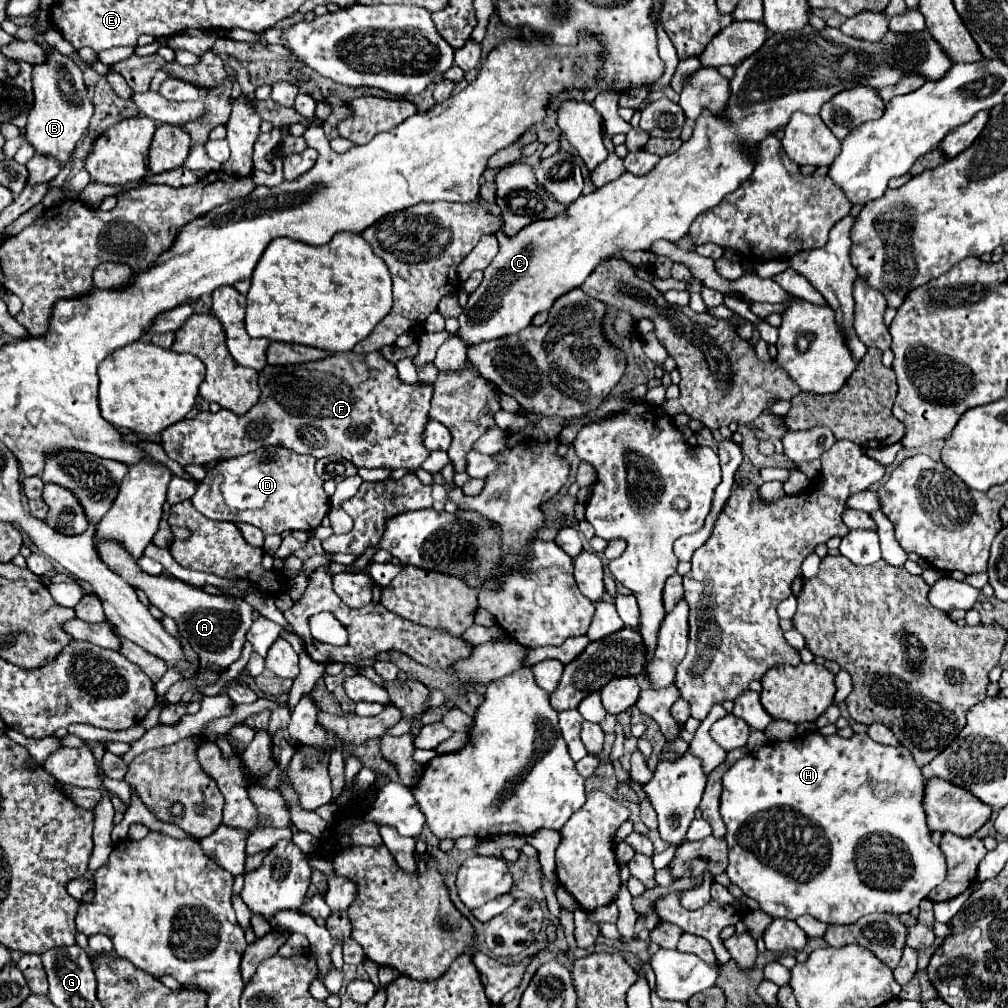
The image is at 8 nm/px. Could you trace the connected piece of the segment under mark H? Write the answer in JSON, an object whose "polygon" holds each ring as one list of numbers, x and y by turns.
{"polygon":[[818,731,794,737,790,741,770,741,762,749,748,753,738,759,724,775,722,775,722,793,720,793,720,815,726,823,726,843,730,849,730,881,742,889,744,895,758,901,760,911,772,917,796,919,798,915,812,915,814,919,828,925,850,925,868,913,910,913,912,907,918,907,928,893,938,887,946,877,946,859,936,843,932,843,932,833,926,825,926,813,922,807,924,799,924,777,922,769,916,765,914,755,906,747,888,747,876,743,868,737,868,733,852,735,850,739,830,735,824,737]]}

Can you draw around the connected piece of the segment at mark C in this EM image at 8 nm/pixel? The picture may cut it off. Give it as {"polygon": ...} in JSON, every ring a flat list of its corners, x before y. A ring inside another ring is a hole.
{"polygon":[[806,25,800,31,772,33,766,43,746,57,742,63,734,67,734,77,730,81,730,99,726,109,716,115,708,109,696,119,692,137,680,145,678,151,660,159,660,163,646,175,636,177,632,173,622,173,618,179,598,187,590,195,582,195,576,203,568,205,568,211,554,219,540,219,526,225,518,235,506,237,498,231,500,251,494,261,486,267,484,279,480,287,470,293,468,305,458,315,458,333,456,337,464,341,468,347,508,337,530,325,532,317,540,311,548,311,554,305,558,295,580,287,586,277,602,263,602,259,614,255,616,251,648,251,650,243,658,239,666,239,678,243,688,235,690,223,710,207,716,207,728,193,736,191,740,183,744,183,754,171,756,153,752,151,762,139,786,127,790,115,794,111,810,111,810,115,818,115,822,105,828,103,840,91,868,85,872,89,882,89,888,85,896,85,904,75,918,73,928,81,938,81,946,75,946,71,954,65,954,61,944,53,944,49,932,39,928,29,918,33,894,33,888,31,878,43,870,43,864,39,848,37,838,27,814,29]]}

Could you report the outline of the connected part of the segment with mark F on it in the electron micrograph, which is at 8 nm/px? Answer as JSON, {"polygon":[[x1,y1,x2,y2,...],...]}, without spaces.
{"polygon":[[354,351,334,353,328,359,300,363,300,365,266,365,260,371,260,401,244,415,236,415,228,409,218,413,202,411,192,419,182,419,162,431,162,449,166,455,180,465,204,465,212,461,222,461,250,451,262,449,266,445,284,445,298,453,310,453,316,459,328,455,340,455,360,467,386,467,386,469,410,469,416,471,420,463,428,457,422,445,424,425,428,423,432,383,428,385,406,385,398,379,396,367,386,361,380,353,358,355]]}

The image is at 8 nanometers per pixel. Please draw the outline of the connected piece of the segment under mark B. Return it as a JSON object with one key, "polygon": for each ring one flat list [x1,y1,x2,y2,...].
{"polygon":[[48,47,46,61,42,65,34,65,32,69,32,85,34,85,34,107,28,115,26,141,34,145,36,153,54,155,64,165,72,157,74,147,84,135,88,121,94,113,86,85,82,81,82,71,72,61,72,57,62,55,54,47]]}

